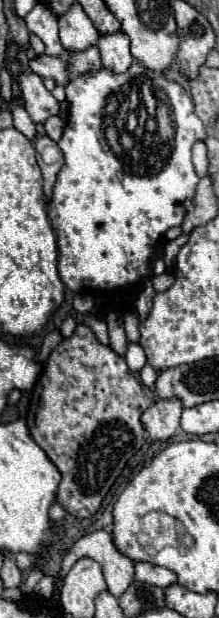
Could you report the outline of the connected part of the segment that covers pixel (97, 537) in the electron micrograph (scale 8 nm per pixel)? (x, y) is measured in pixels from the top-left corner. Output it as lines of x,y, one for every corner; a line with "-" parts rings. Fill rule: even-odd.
97,530
79,538
63,558
61,576
65,576
73,568
73,564
83,556
93,558
101,564
109,592
115,598
119,598
135,578
135,562
115,548
113,536
107,530

